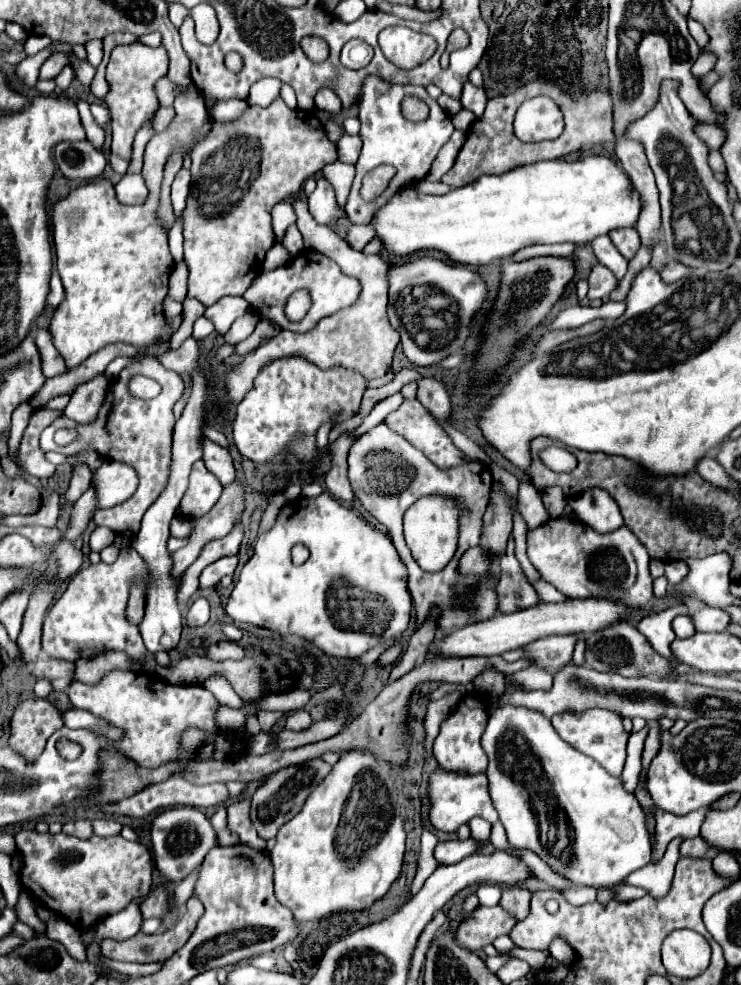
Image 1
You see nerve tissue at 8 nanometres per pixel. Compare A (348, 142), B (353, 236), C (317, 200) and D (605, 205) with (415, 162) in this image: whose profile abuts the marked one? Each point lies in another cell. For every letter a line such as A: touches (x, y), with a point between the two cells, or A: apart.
A: touches (360, 148)
B: touches (361, 224)
C: touches (347, 215)
D: touches (388, 201)

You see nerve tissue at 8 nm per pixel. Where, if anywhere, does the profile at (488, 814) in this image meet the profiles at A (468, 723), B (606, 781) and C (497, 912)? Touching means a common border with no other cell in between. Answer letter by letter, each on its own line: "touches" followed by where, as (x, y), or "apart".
A: touches (461, 770)
B: touches (490, 797)
C: apart

